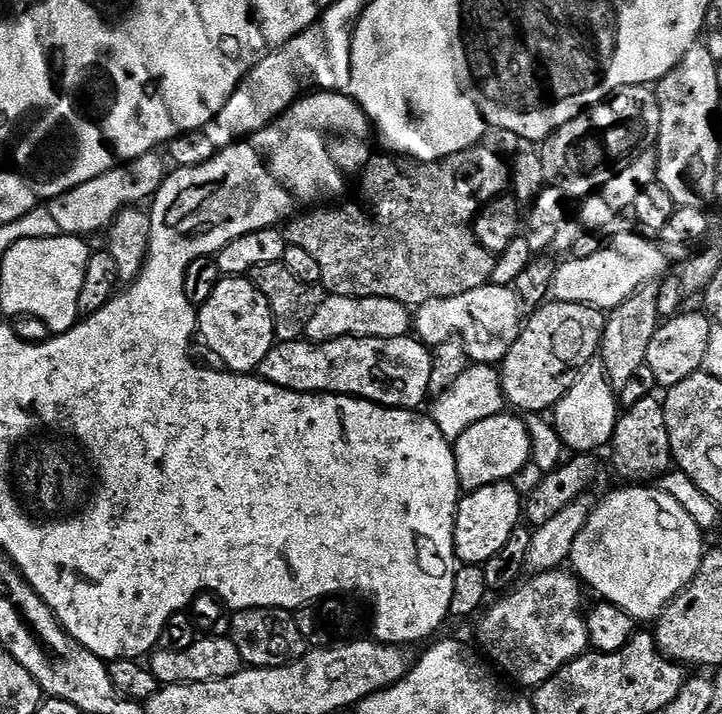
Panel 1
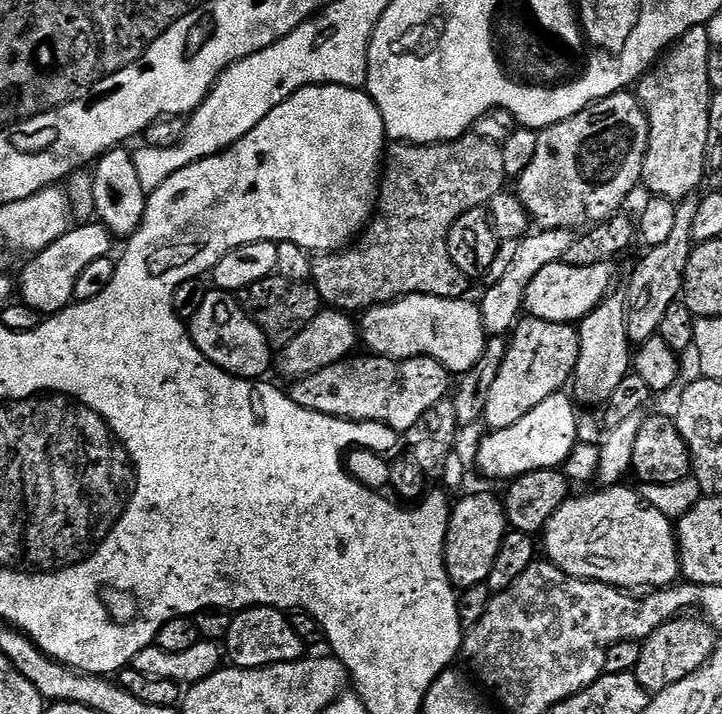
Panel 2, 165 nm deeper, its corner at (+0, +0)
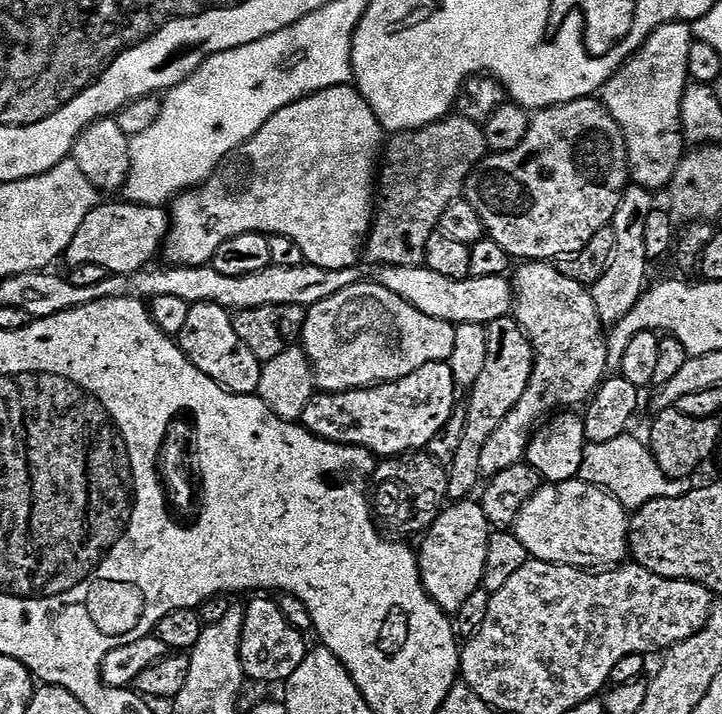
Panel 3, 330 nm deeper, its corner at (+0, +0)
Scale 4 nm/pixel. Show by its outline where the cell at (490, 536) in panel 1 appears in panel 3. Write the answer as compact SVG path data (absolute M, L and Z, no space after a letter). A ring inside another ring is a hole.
M472 498L449 503L428 531L423 533L418 547L420 577L428 596L438 602L442 611L455 614L462 602L466 602L466 598L483 585L489 535L486 514Z

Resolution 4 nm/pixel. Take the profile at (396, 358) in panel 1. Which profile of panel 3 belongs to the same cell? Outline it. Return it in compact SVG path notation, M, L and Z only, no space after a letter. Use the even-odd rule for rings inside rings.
M430 362L422 366L422 370L414 370L414 374L406 374L406 378L392 380L389 384L378 384L371 388L358 388L349 392L317 391L306 406L302 423L309 432L329 440L337 446L352 445L364 448L376 458L402 456L417 450L427 449L428 443L438 434L457 408L458 389L454 382L452 367L446 362Z

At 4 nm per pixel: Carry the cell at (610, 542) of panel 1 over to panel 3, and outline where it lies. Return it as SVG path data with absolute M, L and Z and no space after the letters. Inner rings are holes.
M577 478L541 486L538 494L522 506L514 531L531 559L575 568L607 570L629 559L629 519L629 509L623 508L605 488Z

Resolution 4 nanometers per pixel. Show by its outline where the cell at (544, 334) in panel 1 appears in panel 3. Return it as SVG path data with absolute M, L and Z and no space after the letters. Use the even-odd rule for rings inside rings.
M511 315L498 318L486 325L488 330L488 349L486 350L486 366L478 382L470 389L469 400L466 400L468 421L465 426L465 437L459 443L454 460L450 465L448 478L448 500L459 502L469 499L472 491L482 484L478 458L482 458L482 446L486 446L486 438L498 430L500 420L514 410L518 398L526 394L526 386L532 377L536 355L528 335L520 329L520 324Z

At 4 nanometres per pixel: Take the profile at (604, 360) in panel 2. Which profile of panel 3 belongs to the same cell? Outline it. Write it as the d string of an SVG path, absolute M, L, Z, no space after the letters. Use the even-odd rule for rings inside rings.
M629 186L624 189L618 202L618 210L610 225L614 230L612 261L606 274L602 274L602 278L598 278L598 282L590 288L594 306L598 306L600 321L605 326L617 324L622 318L626 318L626 314L630 314L630 310L634 310L634 306L642 298L649 283L650 261L646 254L646 222L650 222L650 214L654 210L652 196L653 193L649 189Z

